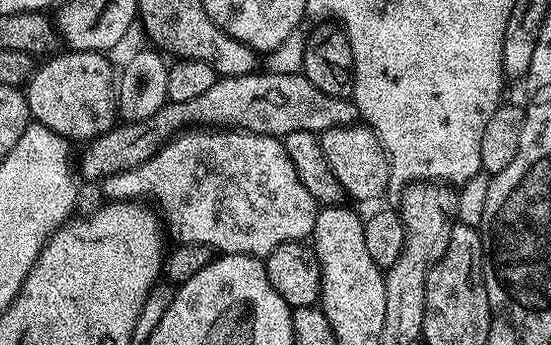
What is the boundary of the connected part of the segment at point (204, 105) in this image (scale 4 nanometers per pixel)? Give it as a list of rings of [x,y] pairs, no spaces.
[[[255,73],[235,79],[220,77],[201,97],[179,103],[165,102],[158,112],[143,120],[123,122],[89,140],[78,159],[86,179],[101,181],[110,175],[138,167],[161,150],[171,139],[187,129],[233,129],[257,135],[284,137],[297,131],[321,133],[330,127],[346,127],[359,118],[358,108],[350,99],[320,93],[312,81],[299,73]]]

